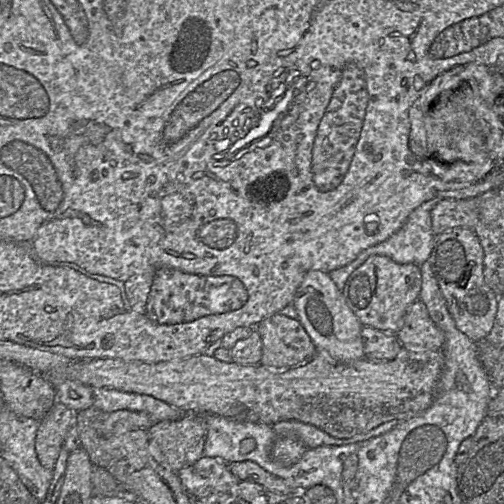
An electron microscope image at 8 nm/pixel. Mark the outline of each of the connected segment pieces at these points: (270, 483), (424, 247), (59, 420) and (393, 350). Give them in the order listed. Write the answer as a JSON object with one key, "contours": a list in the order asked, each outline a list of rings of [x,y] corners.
{"contours":[[[[235,462],[228,464],[228,468],[240,481],[257,483],[270,491],[286,496],[291,496],[295,492],[283,479],[267,472],[257,463]]],[[[434,197],[422,203],[410,213],[401,229],[387,240],[363,250],[352,262],[328,273],[336,287],[342,291],[350,274],[372,255],[387,256],[399,264],[415,264],[421,266],[424,262],[427,262],[433,248],[435,237],[431,227],[431,210],[440,200],[440,197]]],[[[56,401],[40,420],[35,438],[35,451],[44,468],[49,470],[54,468],[67,431],[74,424],[75,413],[61,402]]],[[[363,326],[361,334],[364,343],[364,358],[373,361],[392,361],[403,347],[394,334],[369,326]]]]}

